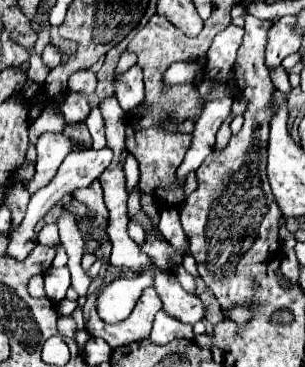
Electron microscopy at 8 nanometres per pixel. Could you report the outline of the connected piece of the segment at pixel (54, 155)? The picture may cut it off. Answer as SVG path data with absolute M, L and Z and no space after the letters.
M44 133L36 141L36 163L38 163L38 173L34 175L32 181L26 183L28 193L38 191L42 185L46 185L54 173L58 171L58 165L64 161L64 157L72 151L72 141L70 137L62 133Z

